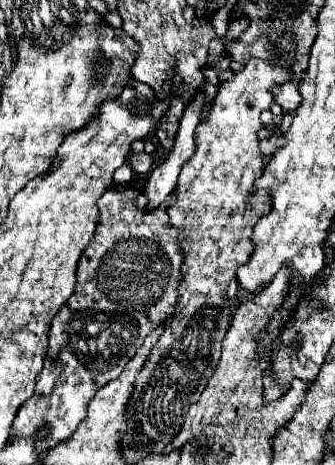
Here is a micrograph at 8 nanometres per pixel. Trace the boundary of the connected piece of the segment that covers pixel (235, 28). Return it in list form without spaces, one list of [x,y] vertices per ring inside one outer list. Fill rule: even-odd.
[[[235,19],[235,21],[231,21],[231,23],[229,23],[229,31],[227,31],[227,35],[225,35],[225,41],[235,41],[235,39],[239,39],[239,33],[243,33],[243,31],[247,29],[247,25],[249,25],[247,19]]]

